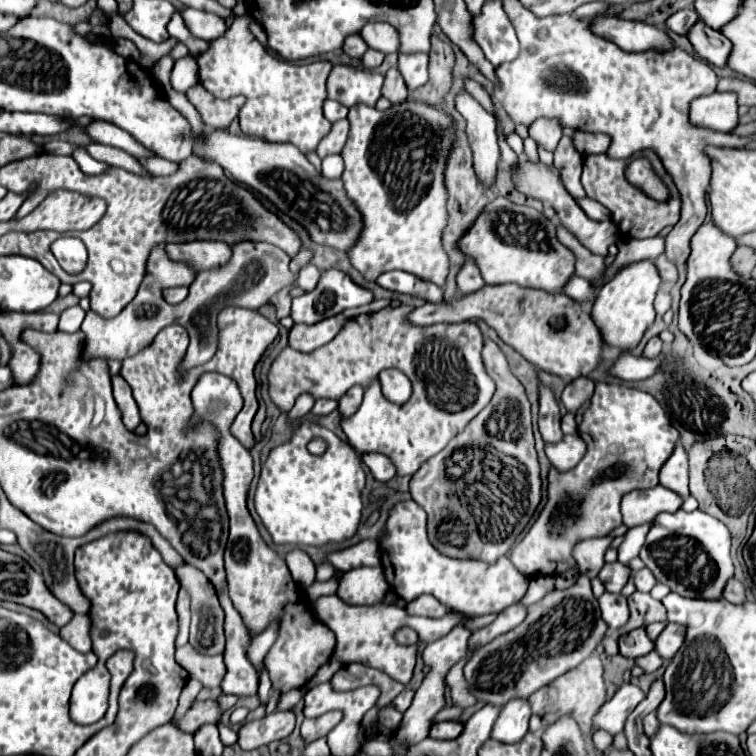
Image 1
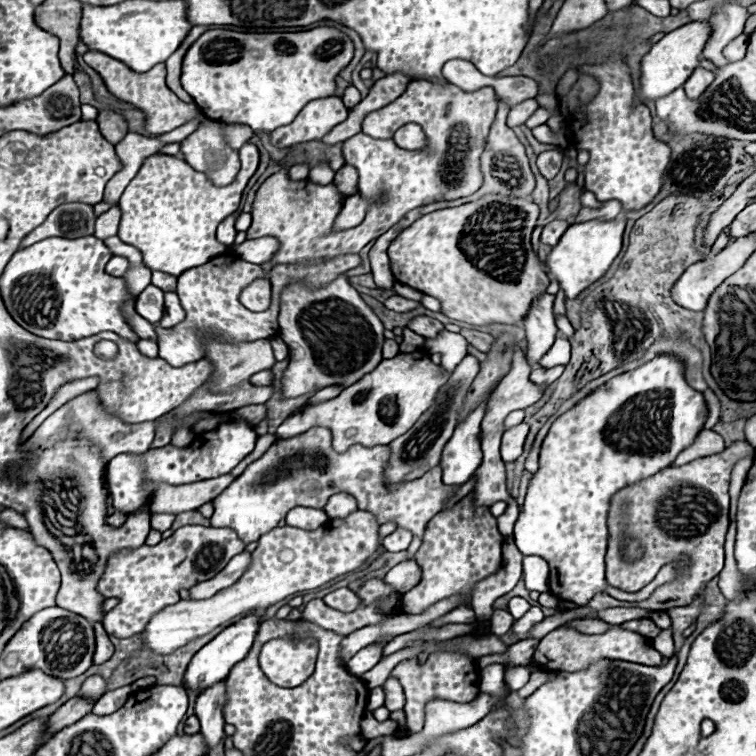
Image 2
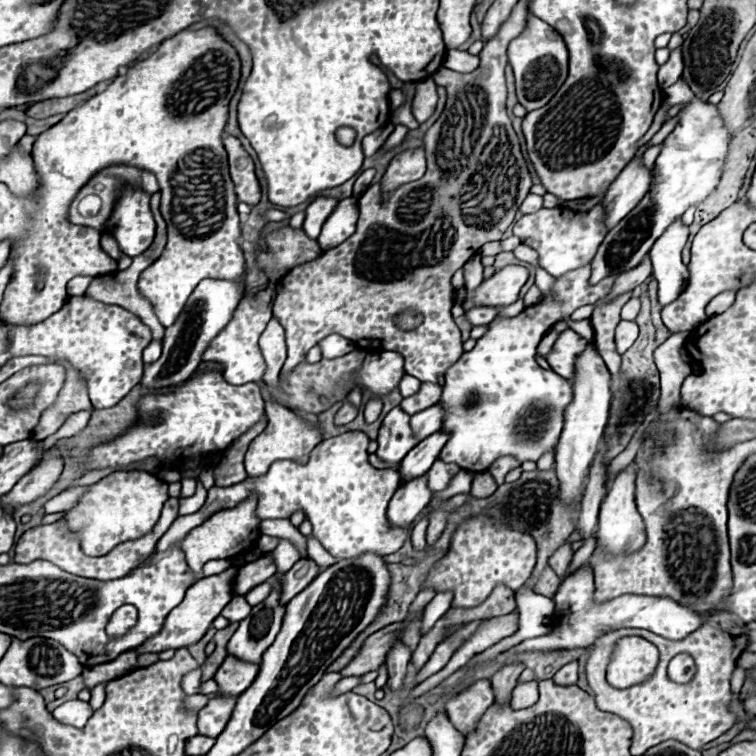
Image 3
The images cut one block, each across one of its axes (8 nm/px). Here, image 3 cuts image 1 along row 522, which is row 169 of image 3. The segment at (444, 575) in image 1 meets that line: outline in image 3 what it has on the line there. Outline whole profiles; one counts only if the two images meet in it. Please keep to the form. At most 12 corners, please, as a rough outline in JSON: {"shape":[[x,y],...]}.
{"shape":[[422,148],[392,158],[382,178],[382,192],[422,178]]}

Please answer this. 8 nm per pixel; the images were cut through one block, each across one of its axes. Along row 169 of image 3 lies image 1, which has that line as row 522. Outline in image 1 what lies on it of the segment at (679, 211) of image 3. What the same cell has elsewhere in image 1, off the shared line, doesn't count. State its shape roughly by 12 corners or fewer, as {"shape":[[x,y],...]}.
{"shape":[[694,510],[656,516],[640,558],[686,598],[720,600],[732,536]]}

